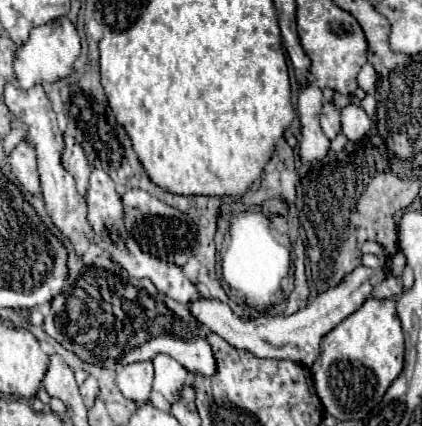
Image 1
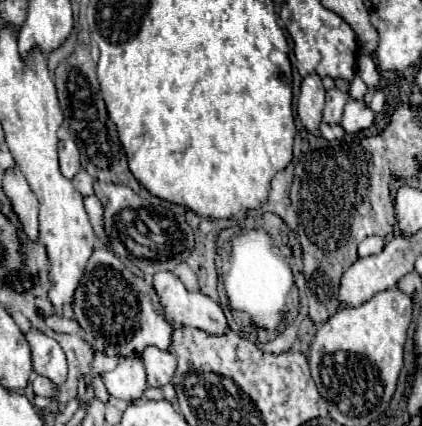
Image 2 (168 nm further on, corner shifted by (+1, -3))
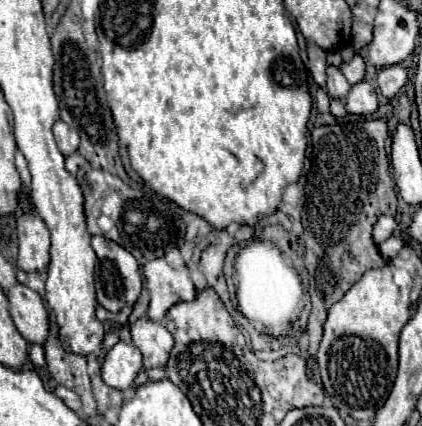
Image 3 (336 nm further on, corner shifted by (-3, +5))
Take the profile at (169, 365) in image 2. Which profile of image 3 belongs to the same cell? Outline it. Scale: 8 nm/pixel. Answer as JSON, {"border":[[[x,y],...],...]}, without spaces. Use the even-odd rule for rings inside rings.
{"border":[[[139,318],[131,324],[133,344],[143,354],[145,368],[161,368],[169,360],[169,352],[173,348],[173,336],[169,330],[149,318]]]}

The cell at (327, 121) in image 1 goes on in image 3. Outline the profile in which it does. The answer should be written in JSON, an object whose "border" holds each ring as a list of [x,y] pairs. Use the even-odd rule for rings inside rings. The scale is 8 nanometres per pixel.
{"border":[[[327,66],[327,90],[331,98],[345,98],[351,90],[351,84],[345,80],[345,76],[335,66]]]}

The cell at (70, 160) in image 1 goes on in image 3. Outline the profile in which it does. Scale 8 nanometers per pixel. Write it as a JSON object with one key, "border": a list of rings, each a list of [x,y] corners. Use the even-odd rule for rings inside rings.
{"border":[[[57,120],[53,124],[53,134],[55,134],[59,150],[65,156],[69,156],[69,154],[73,154],[77,150],[77,146],[79,146],[79,134],[69,124],[65,124],[63,120]]]}

